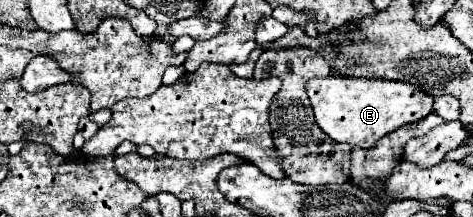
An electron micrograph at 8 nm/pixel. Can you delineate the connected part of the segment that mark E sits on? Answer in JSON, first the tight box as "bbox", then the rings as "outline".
{"bbox":[307,75,433,149],"outline":[[[329,75],[323,79],[309,79],[307,95],[315,109],[317,125],[337,143],[349,143],[351,147],[369,149],[387,133],[419,121],[433,111],[433,99],[421,93],[413,85],[401,81],[381,79],[343,79]]]}

